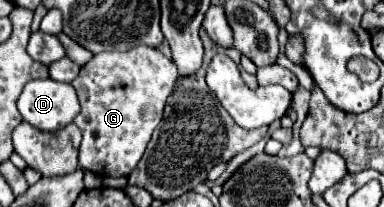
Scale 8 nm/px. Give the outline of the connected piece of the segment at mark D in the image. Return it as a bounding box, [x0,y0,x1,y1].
[18,78,80,130]

